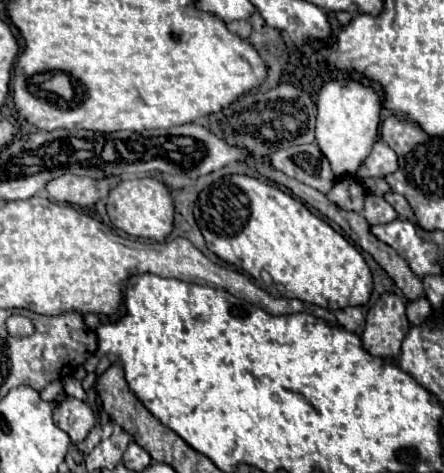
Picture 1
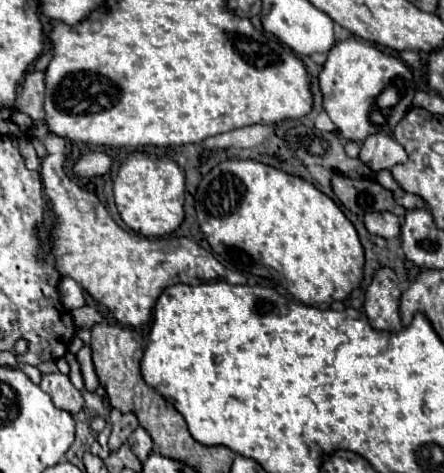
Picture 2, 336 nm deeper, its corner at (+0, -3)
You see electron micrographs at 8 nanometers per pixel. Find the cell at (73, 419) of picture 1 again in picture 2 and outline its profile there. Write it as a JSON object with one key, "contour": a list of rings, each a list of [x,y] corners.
{"contour":[[[49,373],[41,377],[39,387],[53,399],[53,403],[59,409],[65,409],[69,413],[79,413],[83,407],[83,397],[81,391],[73,387],[73,383],[69,381],[67,375],[63,373]]]}

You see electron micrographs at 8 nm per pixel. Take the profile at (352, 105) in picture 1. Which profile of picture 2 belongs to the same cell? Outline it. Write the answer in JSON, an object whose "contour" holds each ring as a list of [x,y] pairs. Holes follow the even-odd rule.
{"contour":[[[347,37],[335,43],[319,75],[319,85],[327,115],[345,139],[357,143],[361,143],[367,135],[373,135],[381,129],[383,133],[391,133],[393,127],[403,119],[403,115],[411,107],[413,95],[417,91],[413,71],[397,55],[387,55],[385,51],[369,45],[361,37]],[[389,85],[397,87],[399,101],[393,107],[379,107],[377,97]]]}

